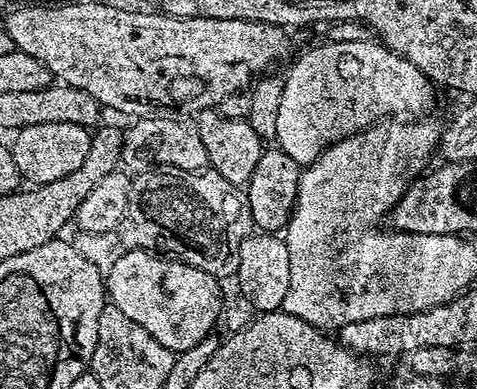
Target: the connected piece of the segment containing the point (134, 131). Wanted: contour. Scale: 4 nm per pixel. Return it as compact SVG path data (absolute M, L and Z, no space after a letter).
M149 115L134 120L123 137L121 163L128 172L142 173L148 169L176 167L201 171L208 166L205 141L201 141L198 122L175 115Z

